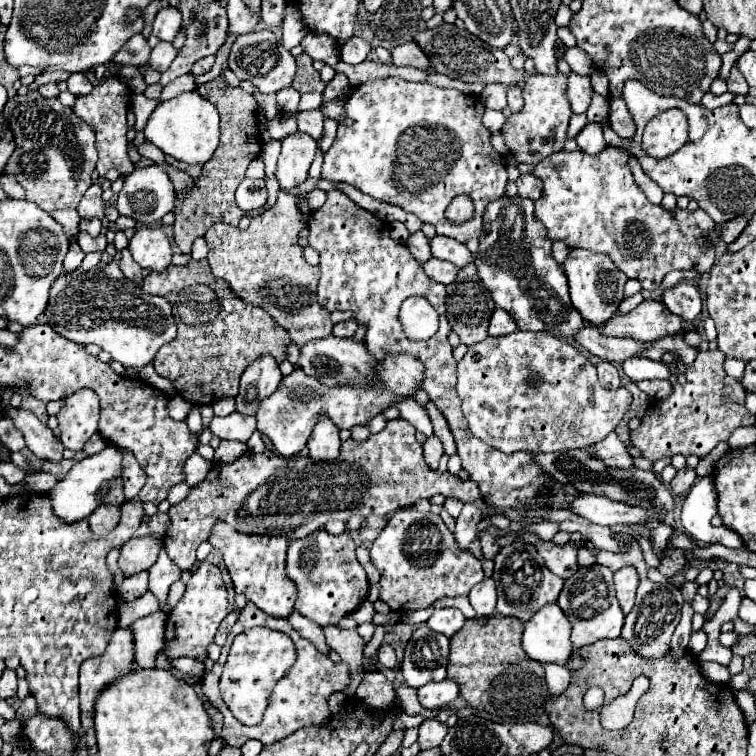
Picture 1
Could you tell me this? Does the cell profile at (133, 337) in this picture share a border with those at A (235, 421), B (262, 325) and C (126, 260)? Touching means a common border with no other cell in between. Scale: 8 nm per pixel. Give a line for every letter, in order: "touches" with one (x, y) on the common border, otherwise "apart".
A: apart
B: touches (172, 314)
C: touches (126, 277)

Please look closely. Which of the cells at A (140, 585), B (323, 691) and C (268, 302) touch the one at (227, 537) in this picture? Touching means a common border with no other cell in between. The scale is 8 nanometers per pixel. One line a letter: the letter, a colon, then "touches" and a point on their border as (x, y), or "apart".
A: apart
B: touches (265, 612)
C: apart

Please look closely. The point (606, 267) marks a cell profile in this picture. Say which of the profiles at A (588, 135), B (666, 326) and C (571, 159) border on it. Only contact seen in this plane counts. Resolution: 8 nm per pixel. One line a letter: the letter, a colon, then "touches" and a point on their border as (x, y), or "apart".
A: apart
B: touches (606, 320)
C: touches (604, 254)

